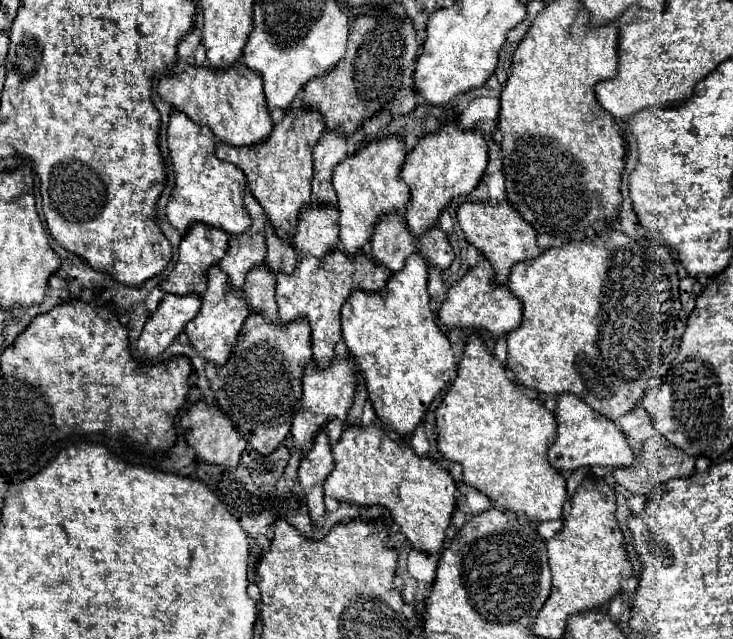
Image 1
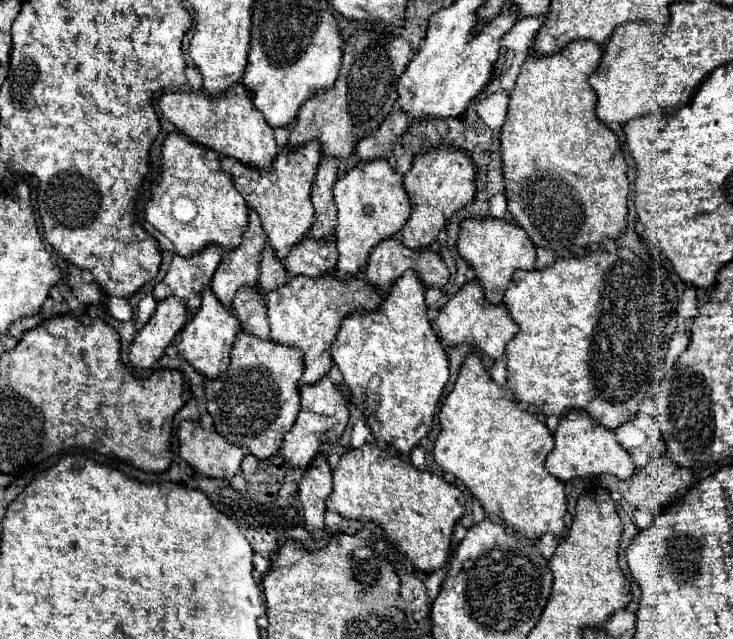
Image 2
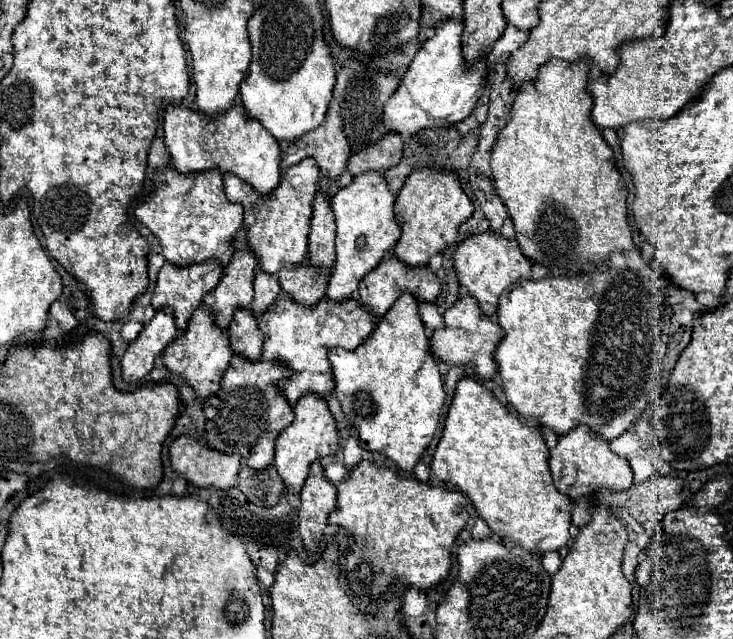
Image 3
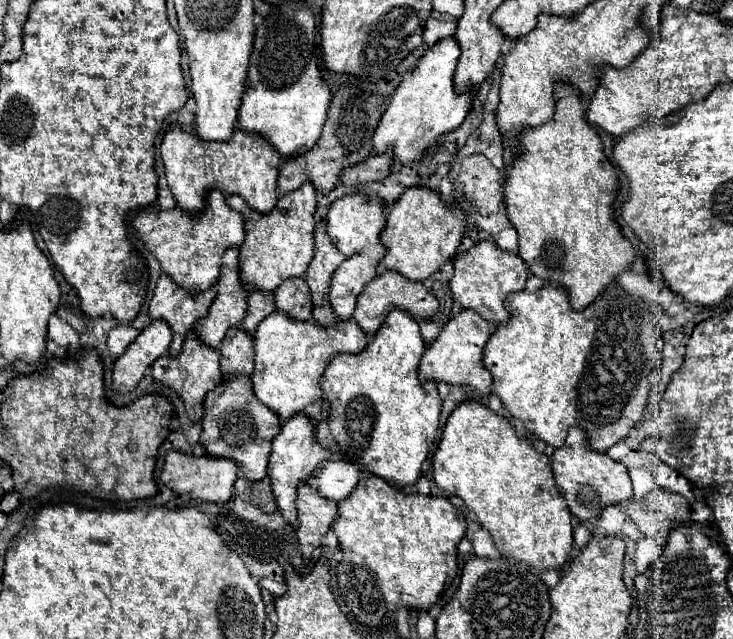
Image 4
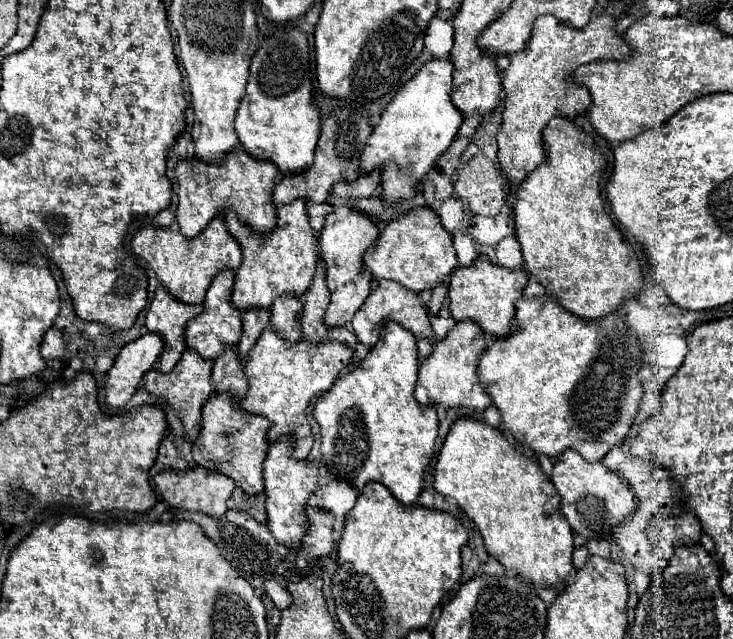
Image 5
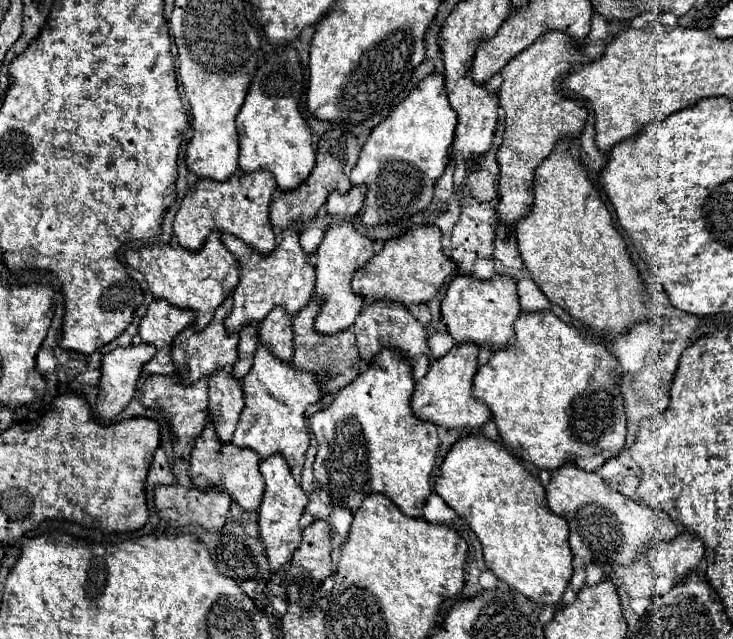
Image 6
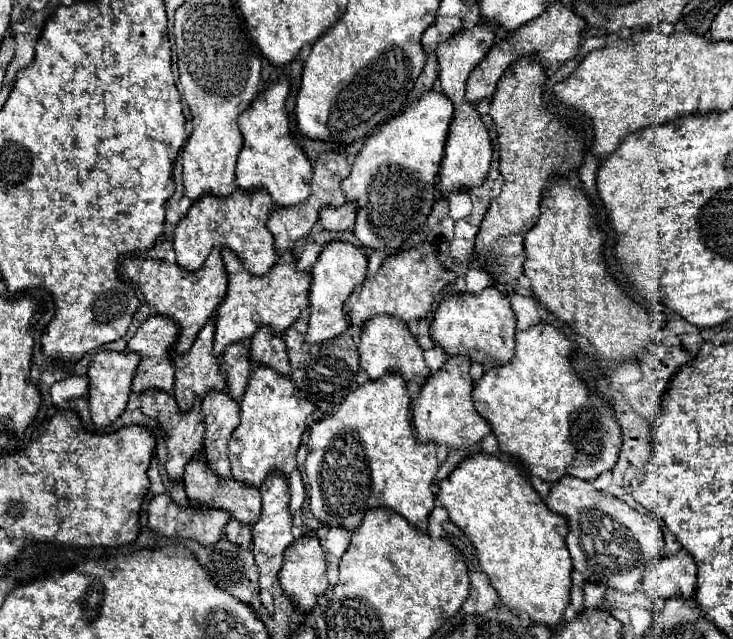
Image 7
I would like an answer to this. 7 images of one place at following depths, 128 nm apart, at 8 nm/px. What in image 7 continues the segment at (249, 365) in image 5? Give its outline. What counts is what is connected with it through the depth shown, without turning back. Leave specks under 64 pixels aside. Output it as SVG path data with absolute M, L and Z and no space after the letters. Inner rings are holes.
M256 366L248 380L246 392L240 400L242 422L232 432L232 438L228 444L232 476L236 480L242 480L243 484L260 488L264 478L270 472L278 470L286 474L286 478L290 480L290 496L292 496L290 512L292 514L296 514L302 502L306 500L304 482L296 468L296 450L302 444L306 420L314 410L316 406L302 396L302 392L296 388L290 376L284 376L266 366Z

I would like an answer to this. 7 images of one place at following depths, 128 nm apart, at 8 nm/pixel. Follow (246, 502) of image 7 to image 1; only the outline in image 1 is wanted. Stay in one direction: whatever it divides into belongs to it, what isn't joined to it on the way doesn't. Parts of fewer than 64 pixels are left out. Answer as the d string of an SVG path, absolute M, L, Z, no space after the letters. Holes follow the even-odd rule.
M252 312L228 362L222 366L206 364L216 404L228 412L248 444L264 456L272 454L290 434L292 412L296 414L302 396L302 372L312 360L310 334L310 324L304 318L296 318L290 324L272 324L262 314Z

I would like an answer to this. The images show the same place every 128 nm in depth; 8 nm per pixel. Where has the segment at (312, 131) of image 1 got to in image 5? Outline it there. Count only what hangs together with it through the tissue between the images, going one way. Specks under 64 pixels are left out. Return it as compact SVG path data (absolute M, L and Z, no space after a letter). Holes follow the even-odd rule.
M304 198L282 204L278 208L276 228L264 236L248 228L232 208L226 210L226 226L242 246L242 264L236 270L232 292L232 302L238 310L268 308L280 294L302 296L308 290L318 264L318 250L314 246L316 232L308 222Z

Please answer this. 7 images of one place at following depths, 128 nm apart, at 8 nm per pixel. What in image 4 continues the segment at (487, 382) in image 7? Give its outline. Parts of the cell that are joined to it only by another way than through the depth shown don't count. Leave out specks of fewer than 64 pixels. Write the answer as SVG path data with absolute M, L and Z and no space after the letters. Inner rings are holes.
M544 286L536 292L528 292L528 290L520 290L520 292L512 292L506 296L504 300L506 310L510 312L510 320L506 324L500 324L496 328L496 332L490 336L486 350L484 350L484 366L492 372L494 376L494 394L504 402L504 406L508 408L512 418L520 418L524 422L524 428L528 428L532 434L536 434L540 440L544 440L546 444L560 448L566 440L568 428L570 426L580 426L590 434L590 446L598 452L606 452L612 444L616 444L618 440L626 438L630 428L634 428L642 416L644 416L644 408L648 402L648 394L650 394L650 382L648 382L648 374L658 368L658 364L662 362L662 332L658 328L658 308L642 298L630 296L628 292L624 292L620 286L608 286L602 296L598 296L596 302L592 302L588 308L576 312L570 306L568 300L568 292L560 286Z

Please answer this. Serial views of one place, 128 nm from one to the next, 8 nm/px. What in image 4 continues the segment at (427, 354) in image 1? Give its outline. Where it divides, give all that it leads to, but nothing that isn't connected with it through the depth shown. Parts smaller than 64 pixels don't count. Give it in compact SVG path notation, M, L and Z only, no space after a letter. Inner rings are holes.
M402 308L392 310L380 330L372 336L372 342L358 354L336 354L328 364L322 380L322 390L330 402L330 430L338 442L342 454L348 460L362 464L366 472L372 472L384 480L396 482L400 486L414 484L422 474L422 464L434 444L436 430L440 426L440 406L436 382L420 382L418 364L424 354L426 344L420 336L418 322Z

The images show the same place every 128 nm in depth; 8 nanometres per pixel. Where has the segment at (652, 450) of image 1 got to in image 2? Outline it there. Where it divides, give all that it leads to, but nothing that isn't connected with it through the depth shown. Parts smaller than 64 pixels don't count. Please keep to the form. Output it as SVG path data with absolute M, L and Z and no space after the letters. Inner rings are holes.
M660 454L660 456L650 456L650 462L642 468L636 470L634 476L630 476L628 480L618 480L612 474L602 474L600 476L600 486L606 490L620 490L622 498L632 504L632 508L646 508L648 512L656 514L660 508L666 508L668 504L672 504L678 496L684 494L684 490L688 488L692 480L692 472L690 468L680 468L678 464L674 464L668 456Z

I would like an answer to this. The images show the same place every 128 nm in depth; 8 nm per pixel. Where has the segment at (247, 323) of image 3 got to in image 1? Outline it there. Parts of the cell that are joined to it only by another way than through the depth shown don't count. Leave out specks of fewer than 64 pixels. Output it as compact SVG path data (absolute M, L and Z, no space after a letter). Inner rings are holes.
M260 264L248 272L242 290L250 306L250 312L260 312L266 316L268 322L278 322L276 278L270 272L270 268L266 268L266 264Z

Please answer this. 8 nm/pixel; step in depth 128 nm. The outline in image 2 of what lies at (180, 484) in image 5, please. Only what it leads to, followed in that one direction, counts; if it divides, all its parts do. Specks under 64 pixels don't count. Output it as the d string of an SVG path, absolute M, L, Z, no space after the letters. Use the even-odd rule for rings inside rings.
M186 420L178 428L180 456L198 474L210 478L230 478L238 474L246 450L228 444L214 430L204 430L198 420Z

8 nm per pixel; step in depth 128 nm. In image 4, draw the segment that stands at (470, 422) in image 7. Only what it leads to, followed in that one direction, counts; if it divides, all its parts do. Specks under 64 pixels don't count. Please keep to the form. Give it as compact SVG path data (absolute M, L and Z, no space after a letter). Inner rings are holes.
M462 308L456 316L448 320L444 330L438 334L438 338L426 348L420 360L420 380L436 380L436 382L446 382L446 384L462 384L470 392L488 396L490 386L492 386L492 374L486 370L482 362L484 346L492 334L490 324L474 310Z

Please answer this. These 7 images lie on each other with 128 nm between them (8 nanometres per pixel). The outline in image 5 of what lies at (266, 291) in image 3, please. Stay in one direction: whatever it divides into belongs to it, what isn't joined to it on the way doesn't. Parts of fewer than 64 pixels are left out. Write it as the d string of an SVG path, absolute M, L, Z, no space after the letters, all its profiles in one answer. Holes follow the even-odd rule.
M250 308L242 314L242 338L238 342L238 356L240 360L246 358L258 336L270 324L270 310L268 308Z

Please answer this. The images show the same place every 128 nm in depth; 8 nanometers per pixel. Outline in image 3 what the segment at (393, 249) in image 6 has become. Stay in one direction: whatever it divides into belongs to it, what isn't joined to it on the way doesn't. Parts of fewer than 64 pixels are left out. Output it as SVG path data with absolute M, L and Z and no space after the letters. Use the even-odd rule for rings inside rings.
M416 168L404 182L396 198L396 218L402 228L402 236L394 246L394 254L408 266L424 266L428 260L456 242L458 226L466 222L474 212L474 204L460 188L456 172L442 168Z

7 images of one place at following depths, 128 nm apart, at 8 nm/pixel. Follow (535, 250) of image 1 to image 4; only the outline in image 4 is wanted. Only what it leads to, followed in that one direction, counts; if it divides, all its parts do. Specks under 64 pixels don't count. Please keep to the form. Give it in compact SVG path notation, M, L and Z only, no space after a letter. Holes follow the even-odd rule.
M482 240L474 244L466 252L458 252L452 260L454 276L450 280L450 290L454 300L462 304L462 308L476 310L484 320L494 324L504 324L508 320L508 310L504 308L504 298L516 290L526 288L528 266L526 262L512 252L506 252L496 246L494 240Z

